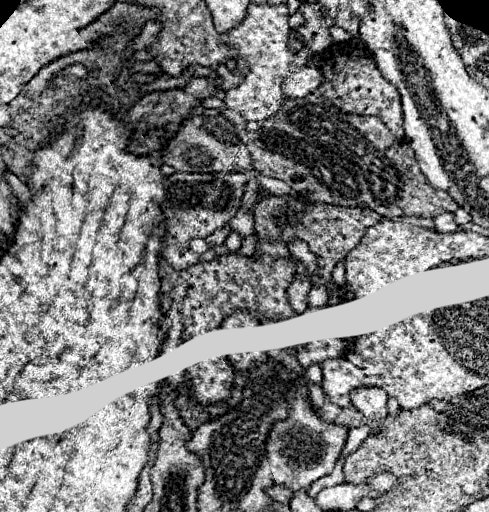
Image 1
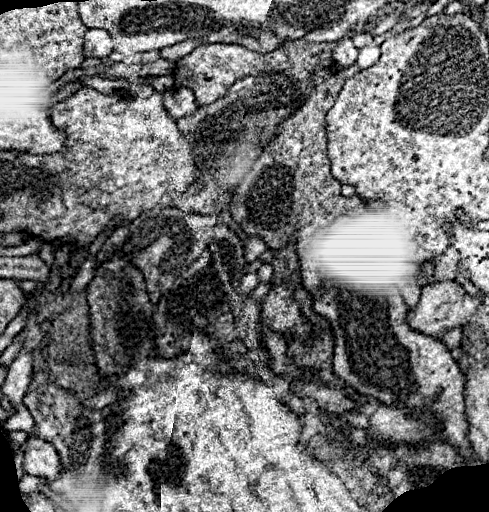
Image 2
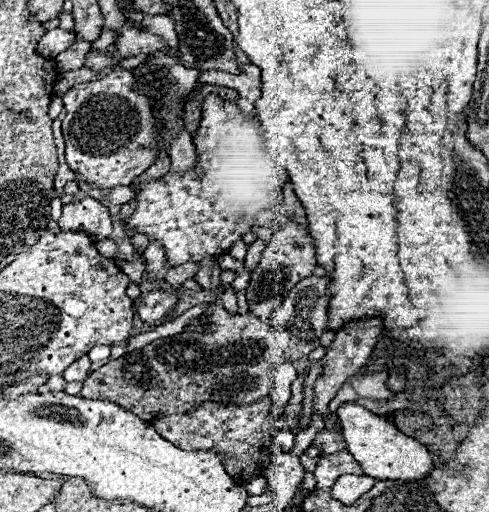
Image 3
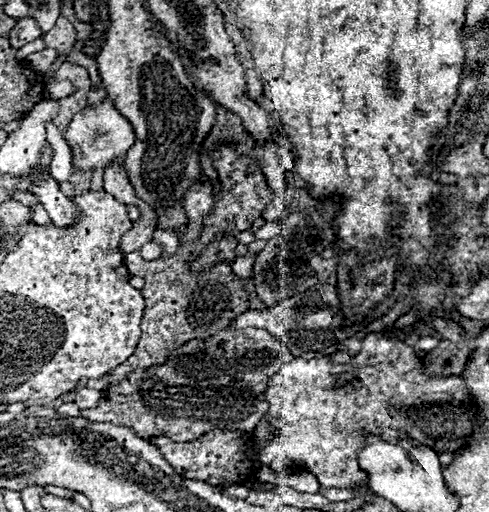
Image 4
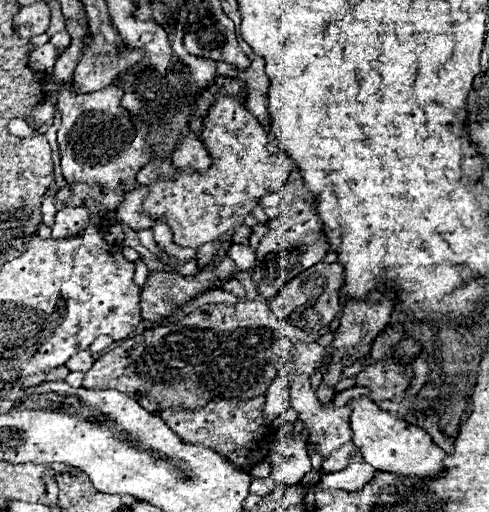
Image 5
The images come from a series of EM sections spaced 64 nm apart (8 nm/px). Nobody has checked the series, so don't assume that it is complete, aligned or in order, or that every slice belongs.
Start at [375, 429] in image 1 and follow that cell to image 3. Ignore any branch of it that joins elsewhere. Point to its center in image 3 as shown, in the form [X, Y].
[88, 215]

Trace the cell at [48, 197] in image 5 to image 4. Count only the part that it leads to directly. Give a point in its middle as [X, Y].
[60, 168]

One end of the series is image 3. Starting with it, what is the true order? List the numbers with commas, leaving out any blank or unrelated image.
3, 5, 1, 4, 2

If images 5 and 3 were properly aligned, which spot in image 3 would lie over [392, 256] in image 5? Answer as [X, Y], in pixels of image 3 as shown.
[387, 268]

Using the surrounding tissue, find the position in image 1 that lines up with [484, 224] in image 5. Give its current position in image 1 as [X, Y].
[35, 144]

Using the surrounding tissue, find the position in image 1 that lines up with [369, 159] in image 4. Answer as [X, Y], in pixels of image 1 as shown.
[92, 263]

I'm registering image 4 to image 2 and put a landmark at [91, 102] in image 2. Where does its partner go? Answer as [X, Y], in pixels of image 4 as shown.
[328, 477]

